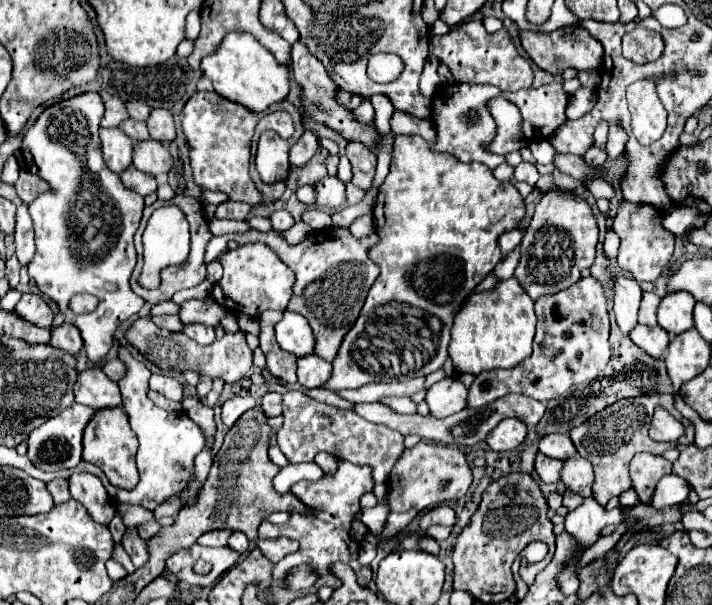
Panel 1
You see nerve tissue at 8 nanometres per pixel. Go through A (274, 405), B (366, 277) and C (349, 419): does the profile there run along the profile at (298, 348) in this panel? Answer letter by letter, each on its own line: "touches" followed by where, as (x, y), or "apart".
A: apart
B: touches (309, 325)
C: apart

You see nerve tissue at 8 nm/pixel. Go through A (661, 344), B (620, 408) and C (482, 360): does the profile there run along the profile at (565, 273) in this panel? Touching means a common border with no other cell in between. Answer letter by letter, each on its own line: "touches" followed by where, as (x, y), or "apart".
A: apart
B: apart
C: touches (523, 289)

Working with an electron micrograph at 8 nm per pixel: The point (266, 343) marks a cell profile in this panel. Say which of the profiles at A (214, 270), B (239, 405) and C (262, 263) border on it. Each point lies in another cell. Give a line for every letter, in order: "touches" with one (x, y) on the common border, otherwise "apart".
A: apart
B: apart
C: touches (270, 309)

